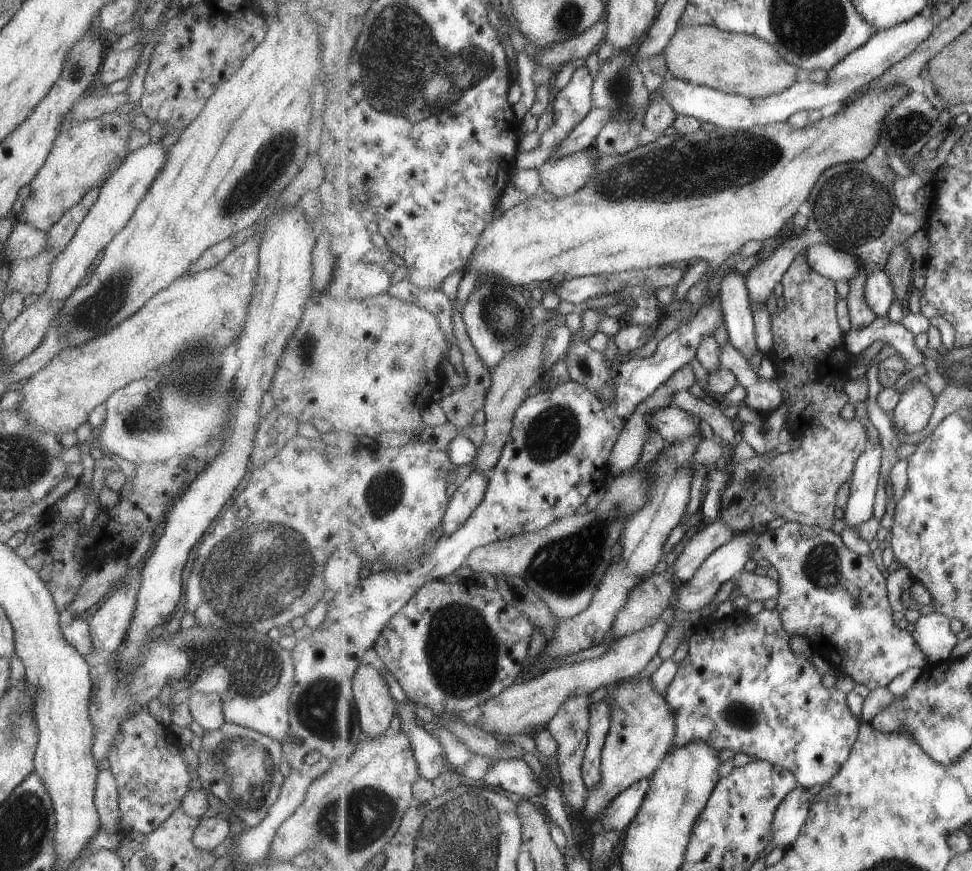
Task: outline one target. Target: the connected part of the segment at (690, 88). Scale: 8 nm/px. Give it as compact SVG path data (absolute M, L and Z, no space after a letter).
M915 16L912 20L899 24L887 31L877 32L872 40L847 59L844 59L835 69L828 72L825 82L809 82L805 77L799 80L791 89L766 98L751 99L740 95L723 93L704 85L695 85L682 79L667 76L656 92L649 94L645 114L660 95L675 113L688 115L703 123L712 123L725 129L751 129L758 125L769 125L787 121L793 114L802 109L823 109L831 104L840 105L847 102L851 96L867 87L873 80L881 77L892 65L904 60L909 53L915 51L940 23L931 16Z

